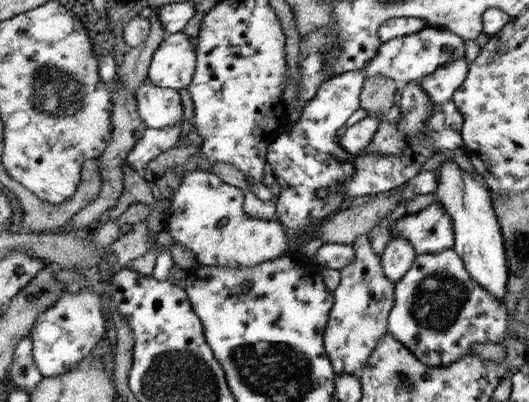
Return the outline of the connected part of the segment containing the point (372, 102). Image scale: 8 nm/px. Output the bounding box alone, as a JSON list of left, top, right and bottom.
[361,75,399,116]

